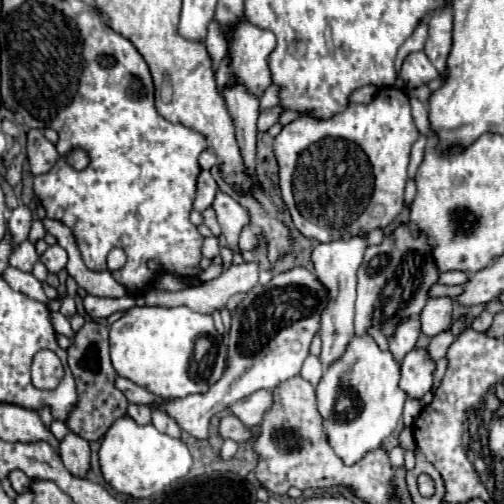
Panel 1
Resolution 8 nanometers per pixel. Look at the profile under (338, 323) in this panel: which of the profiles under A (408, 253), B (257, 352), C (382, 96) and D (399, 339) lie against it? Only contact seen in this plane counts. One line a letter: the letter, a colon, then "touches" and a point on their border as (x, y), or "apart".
A: touches (355, 289)
B: touches (327, 298)
C: touches (341, 238)
D: apart

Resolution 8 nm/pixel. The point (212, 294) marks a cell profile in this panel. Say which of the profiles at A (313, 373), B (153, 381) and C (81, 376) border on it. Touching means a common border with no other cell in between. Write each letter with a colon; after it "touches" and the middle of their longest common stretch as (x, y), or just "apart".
A: apart
B: touches (172, 305)
C: apart

